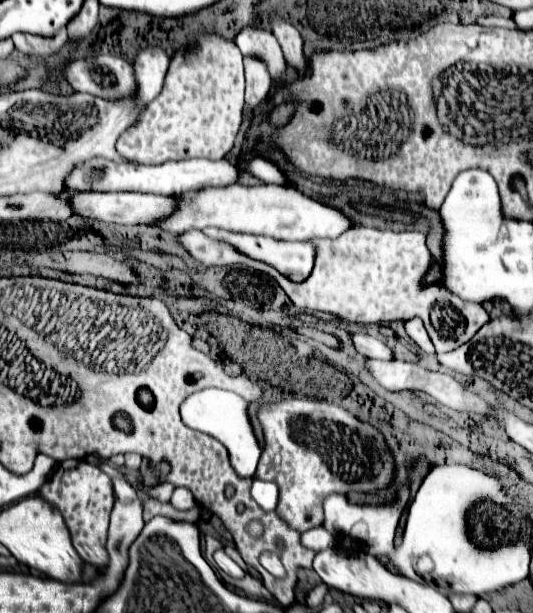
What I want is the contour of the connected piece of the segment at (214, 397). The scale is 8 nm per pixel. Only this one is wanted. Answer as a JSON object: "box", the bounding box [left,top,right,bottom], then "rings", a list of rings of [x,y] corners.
{"box":[181,389,261,477],"rings":[[[223,389],[197,391],[197,393],[189,395],[181,405],[181,419],[185,421],[185,425],[195,431],[207,433],[213,439],[217,439],[219,443],[223,443],[225,449],[229,451],[231,465],[239,473],[239,477],[253,477],[259,455],[261,455],[261,447],[255,439],[247,407],[249,405],[243,397],[239,397],[237,393],[231,393],[231,391],[223,391]]]}

